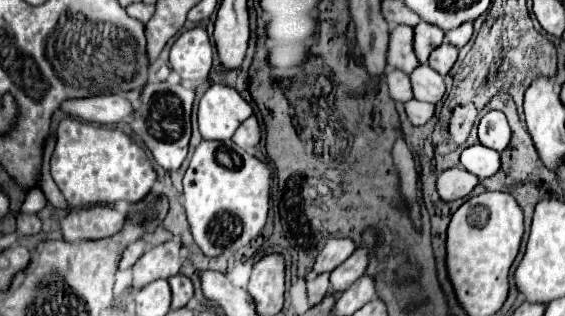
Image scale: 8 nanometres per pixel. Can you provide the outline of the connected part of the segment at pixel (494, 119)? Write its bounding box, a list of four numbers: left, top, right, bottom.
[479,110,511,152]

